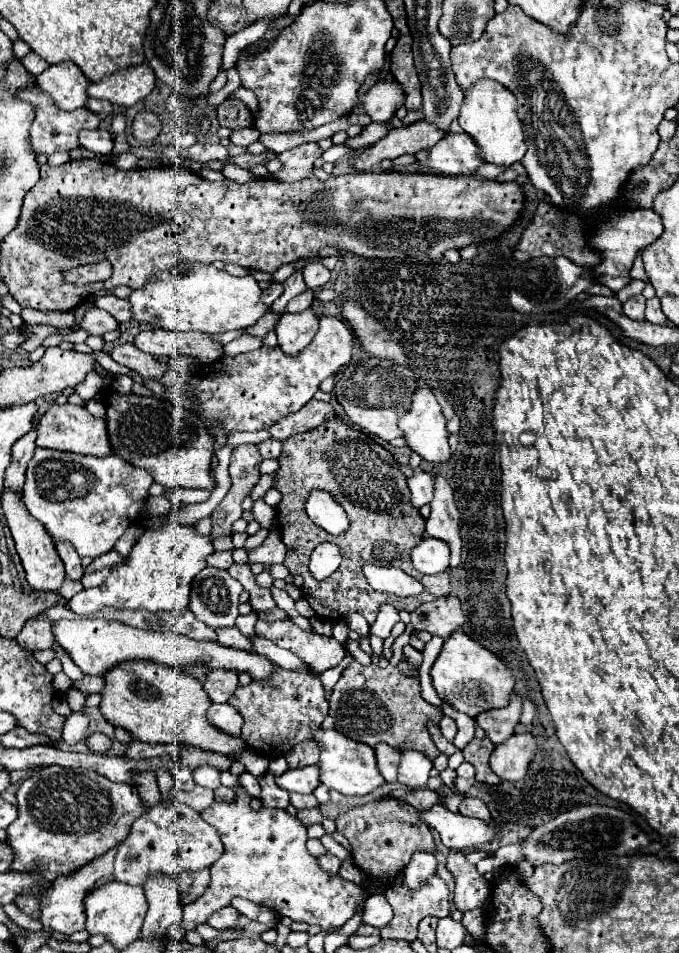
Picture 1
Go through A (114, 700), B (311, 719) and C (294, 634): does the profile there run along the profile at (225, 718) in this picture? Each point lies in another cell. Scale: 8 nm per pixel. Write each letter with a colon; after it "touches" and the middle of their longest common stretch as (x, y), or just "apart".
A: touches (216, 727)
B: touches (239, 713)
C: apart

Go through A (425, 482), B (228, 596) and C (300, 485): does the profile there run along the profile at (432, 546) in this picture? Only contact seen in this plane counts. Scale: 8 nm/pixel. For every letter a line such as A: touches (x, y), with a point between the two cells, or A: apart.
A: apart
B: apart
C: touches (417, 569)

